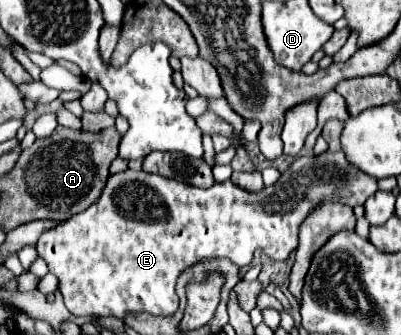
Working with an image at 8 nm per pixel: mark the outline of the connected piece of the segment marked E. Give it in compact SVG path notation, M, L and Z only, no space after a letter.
M325 151L319 157L303 155L281 173L281 179L275 185L263 187L257 193L241 189L231 179L215 183L209 189L199 189L161 175L127 169L107 179L101 199L89 209L81 211L81 215L73 215L55 229L45 231L37 241L37 251L49 265L49 273L59 279L59 291L65 303L75 305L83 301L83 307L67 307L75 317L123 317L129 311L145 311L163 317L173 315L179 307L179 297L175 293L177 275L199 259L227 257L235 265L245 267L251 263L258 247L274 261L285 261L297 247L297 229L301 221L317 203L341 201L355 207L363 205L375 191L377 179L351 167L343 151Z

